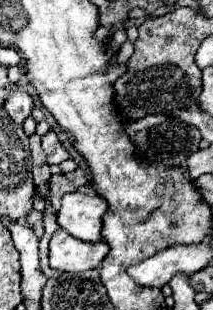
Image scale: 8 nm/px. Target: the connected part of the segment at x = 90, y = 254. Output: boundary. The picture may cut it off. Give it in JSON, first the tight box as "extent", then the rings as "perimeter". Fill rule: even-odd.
{"extent":[49,229,109,273],"perimeter":[[[57,229],[49,243],[49,267],[67,273],[95,269],[105,259],[109,247],[105,241],[85,243],[71,237],[65,229]]]}

